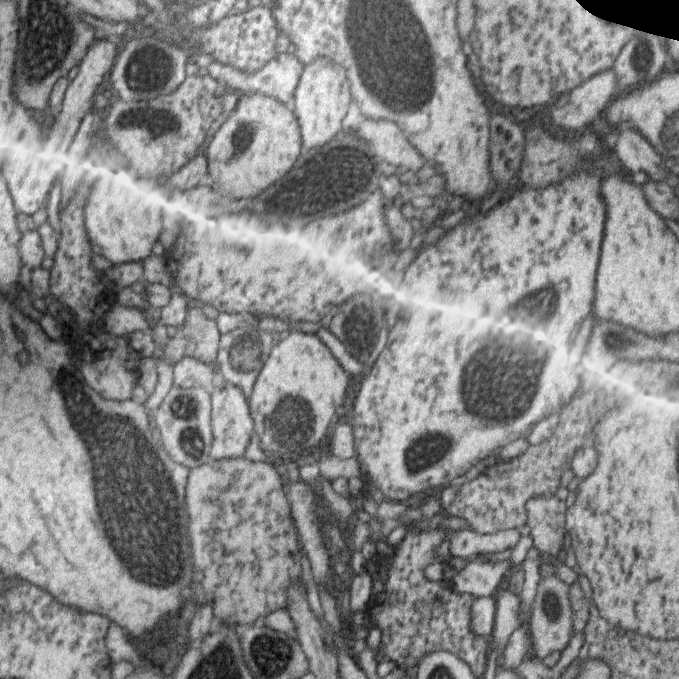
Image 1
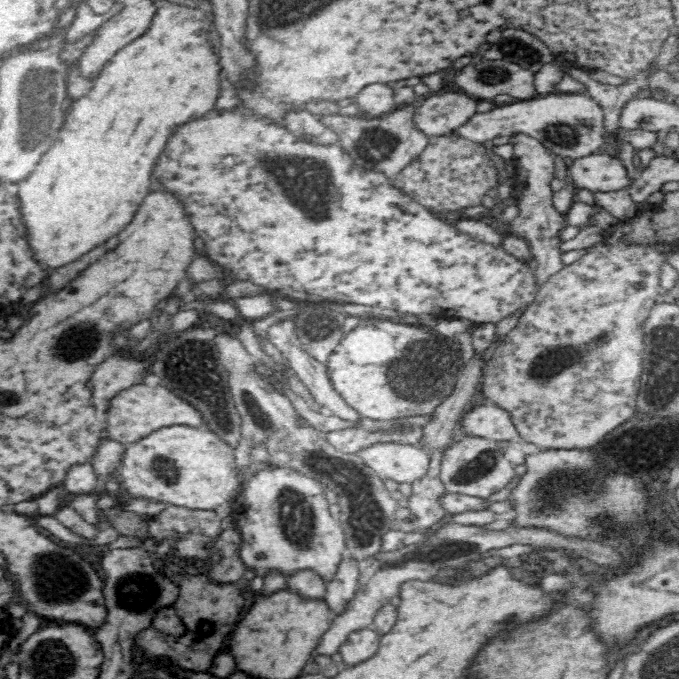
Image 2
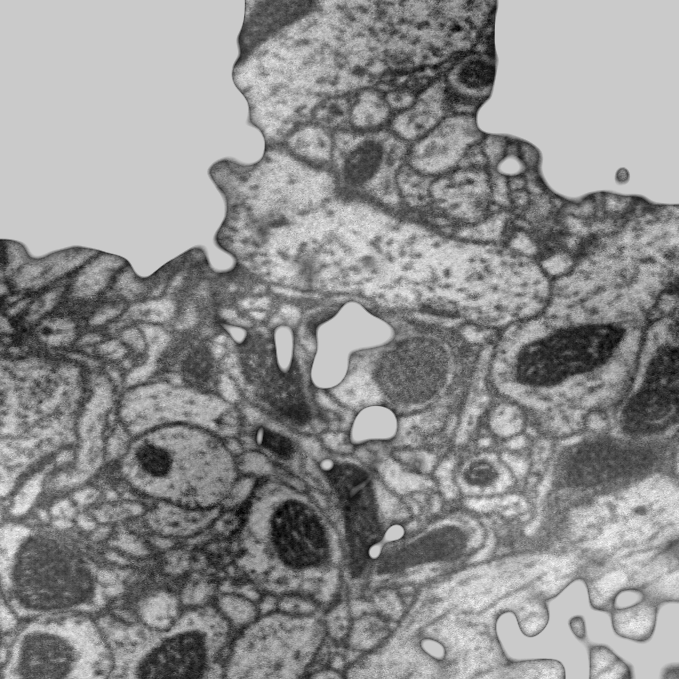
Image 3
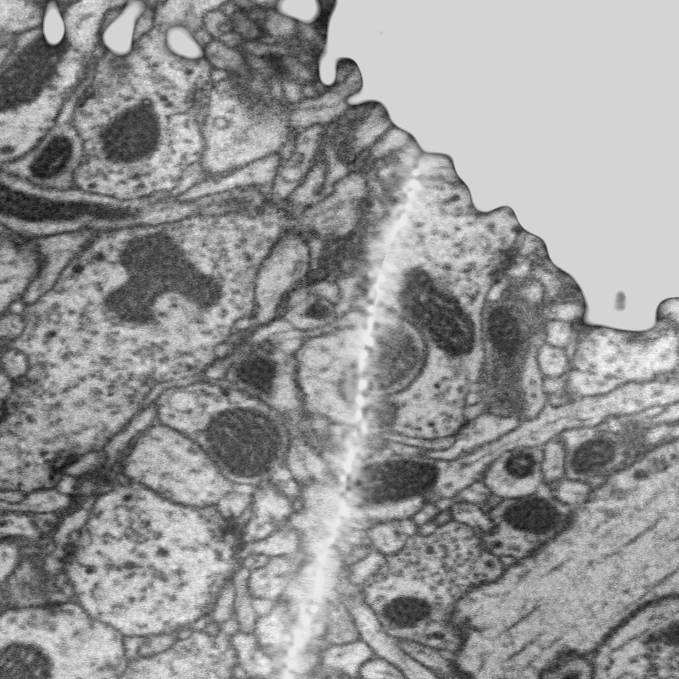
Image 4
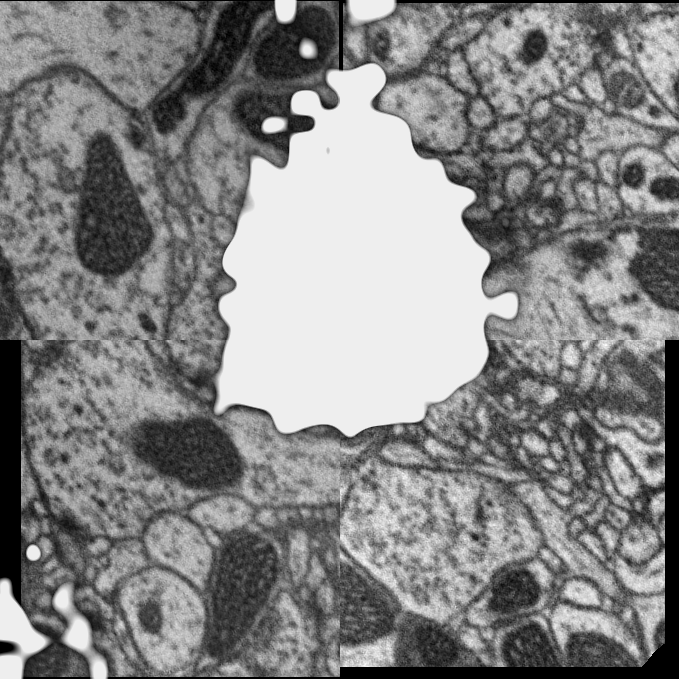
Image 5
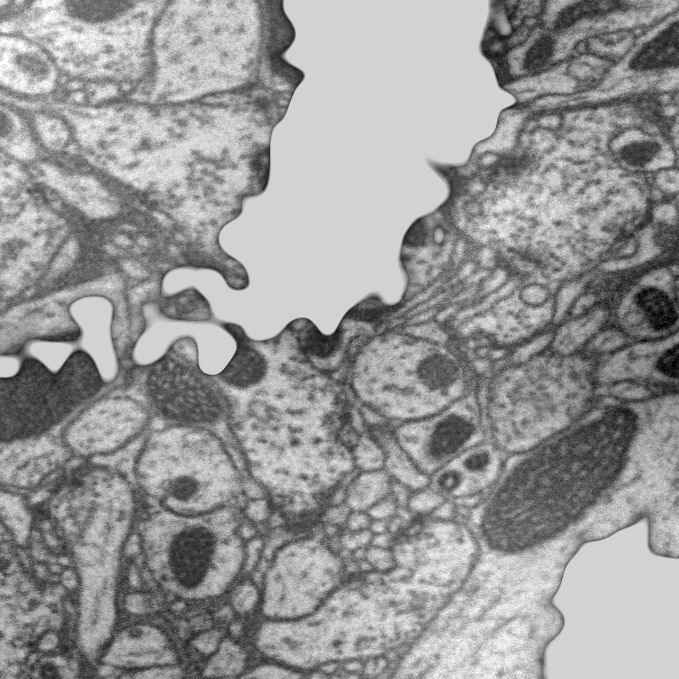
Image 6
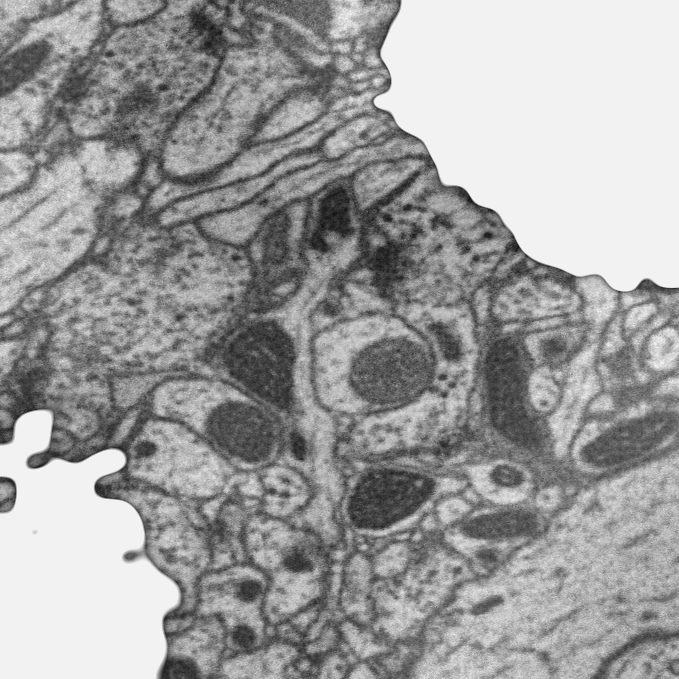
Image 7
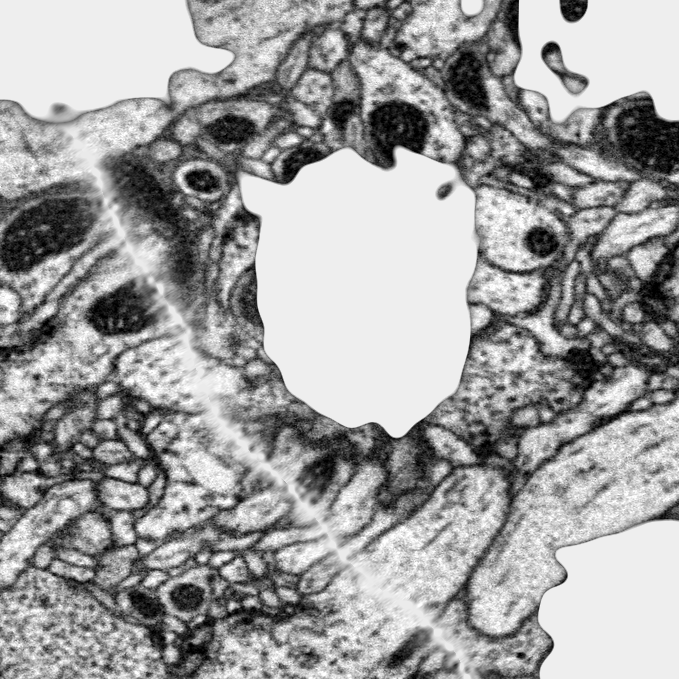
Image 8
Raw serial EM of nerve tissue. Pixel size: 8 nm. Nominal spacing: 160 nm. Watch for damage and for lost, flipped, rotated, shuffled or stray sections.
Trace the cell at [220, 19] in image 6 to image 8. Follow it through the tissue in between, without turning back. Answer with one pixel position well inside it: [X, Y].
[593, 493]

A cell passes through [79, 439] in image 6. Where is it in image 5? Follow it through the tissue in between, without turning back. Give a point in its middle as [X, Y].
[172, 541]

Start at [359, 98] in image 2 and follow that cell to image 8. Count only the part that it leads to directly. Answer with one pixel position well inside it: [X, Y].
[295, 558]

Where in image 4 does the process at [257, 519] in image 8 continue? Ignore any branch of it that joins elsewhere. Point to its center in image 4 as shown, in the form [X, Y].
[138, 308]

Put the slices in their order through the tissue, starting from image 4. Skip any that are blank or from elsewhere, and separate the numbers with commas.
4, 7, 8, 3, 2, 5, 1, 6

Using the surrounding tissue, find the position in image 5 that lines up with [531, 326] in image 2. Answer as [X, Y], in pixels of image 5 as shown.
[444, 478]

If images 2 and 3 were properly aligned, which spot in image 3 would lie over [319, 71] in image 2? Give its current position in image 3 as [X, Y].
[319, 71]

